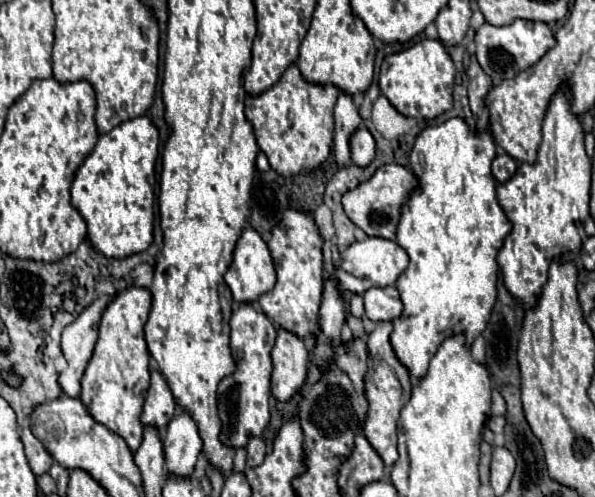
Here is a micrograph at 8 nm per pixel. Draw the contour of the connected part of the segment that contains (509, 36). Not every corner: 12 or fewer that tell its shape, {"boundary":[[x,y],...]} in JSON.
{"boundary":[[484,23],[476,59],[494,83],[512,79],[554,45],[546,23]]}

